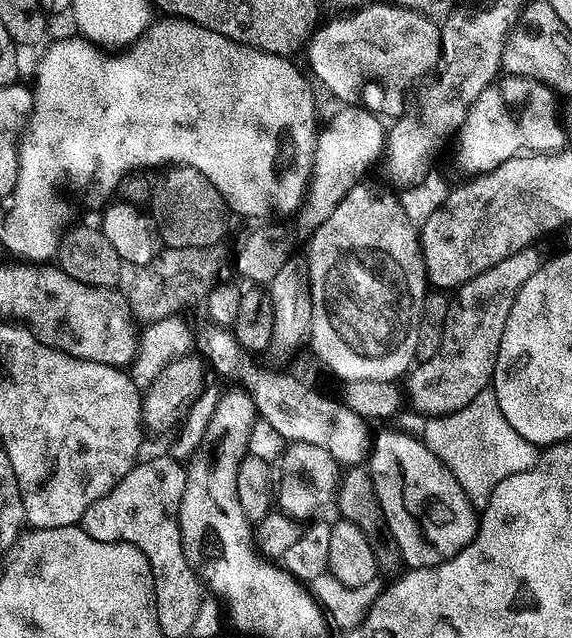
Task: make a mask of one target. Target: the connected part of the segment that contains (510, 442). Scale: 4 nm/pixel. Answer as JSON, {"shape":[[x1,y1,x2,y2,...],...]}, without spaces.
{"shape":[[492,390,476,394,464,410,456,410,447,416,431,416,425,423,420,431,422,443,432,450,432,454,436,454,436,458,440,458,456,482,460,482,475,510,486,507,488,498,492,498,492,490,496,490,504,478,528,470,540,455,536,445,520,438,520,434,508,426,504,414,500,414,500,406]]}

